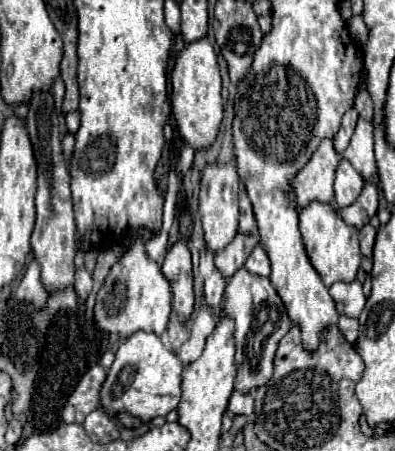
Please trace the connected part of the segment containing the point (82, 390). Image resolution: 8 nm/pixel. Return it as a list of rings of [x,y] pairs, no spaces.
[[[94,365],[90,371],[86,371],[86,375],[82,377],[82,381],[78,383],[78,387],[74,389],[74,393],[68,397],[64,405],[62,411],[64,423],[82,425],[86,415],[98,409],[98,387],[102,385],[102,379],[106,379],[106,371],[100,365]]]

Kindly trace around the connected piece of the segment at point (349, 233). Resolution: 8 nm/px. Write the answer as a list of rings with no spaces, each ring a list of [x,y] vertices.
[[[314,201],[308,207],[300,209],[300,233],[302,233],[306,255],[326,287],[330,287],[336,281],[350,283],[356,279],[356,271],[362,259],[358,245],[358,229],[344,223],[332,205]]]

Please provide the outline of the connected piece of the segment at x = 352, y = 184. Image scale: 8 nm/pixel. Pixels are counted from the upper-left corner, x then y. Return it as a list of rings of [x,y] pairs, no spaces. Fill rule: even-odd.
[[[342,159],[336,167],[336,183],[334,183],[334,201],[338,207],[346,207],[358,199],[364,187],[362,175],[350,165],[350,161]]]

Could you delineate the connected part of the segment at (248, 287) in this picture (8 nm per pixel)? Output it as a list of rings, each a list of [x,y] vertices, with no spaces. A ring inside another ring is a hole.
[[[244,267],[238,269],[224,289],[222,311],[234,321],[234,343],[236,343],[236,389],[240,393],[252,393],[254,389],[266,385],[274,371],[274,357],[280,339],[290,331],[290,319],[284,309],[282,299],[272,287],[270,279],[248,273]]]

